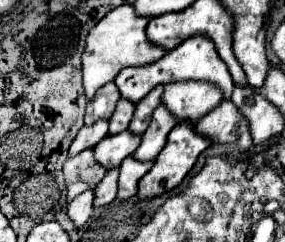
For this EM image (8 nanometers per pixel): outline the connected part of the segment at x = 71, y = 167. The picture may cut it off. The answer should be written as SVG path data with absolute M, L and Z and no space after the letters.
M93 149L79 153L63 165L65 187L67 187L67 203L71 203L79 193L87 189L95 189L97 183L105 177L105 171L93 159Z

